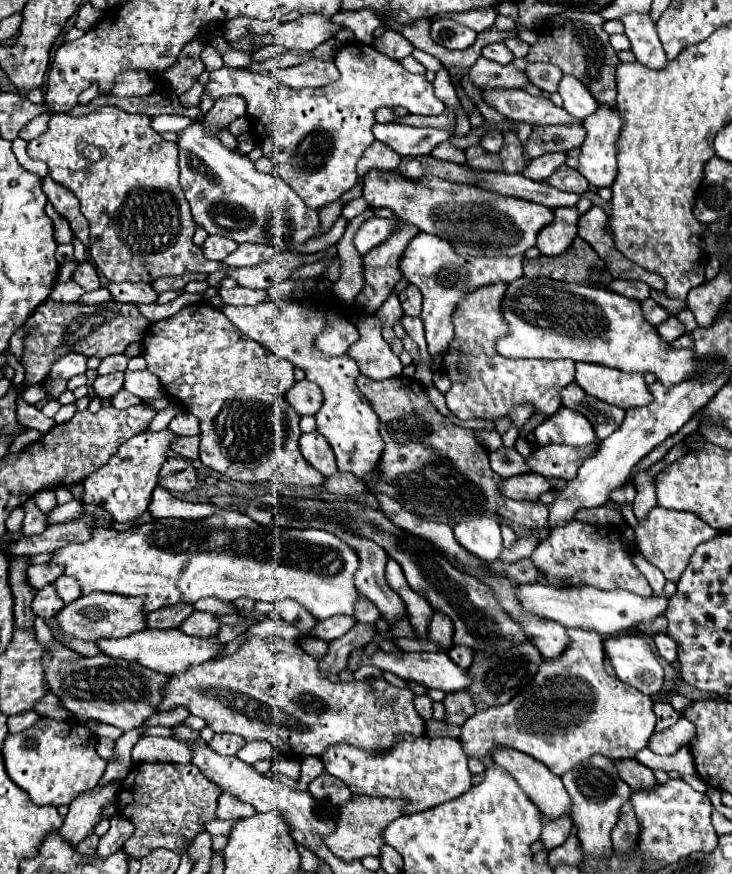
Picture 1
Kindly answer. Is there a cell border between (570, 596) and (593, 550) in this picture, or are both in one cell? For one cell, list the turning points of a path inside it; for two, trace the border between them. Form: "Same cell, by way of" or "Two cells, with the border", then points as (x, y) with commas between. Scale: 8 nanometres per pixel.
Two cells, with the border (537, 582), (558, 587), (587, 585), (603, 590), (625, 589), (645, 598), (651, 597), (653, 594)

